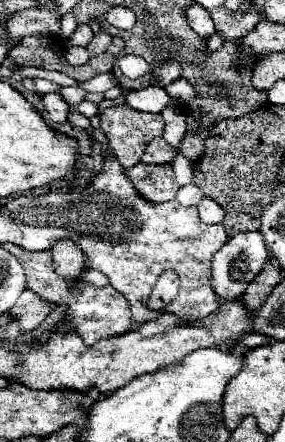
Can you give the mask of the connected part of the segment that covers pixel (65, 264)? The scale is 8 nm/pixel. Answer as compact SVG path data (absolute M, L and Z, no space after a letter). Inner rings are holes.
M60 240L56 242L56 248L52 248L54 258L54 270L56 274L66 282L76 282L84 270L84 254L72 244L72 240Z

